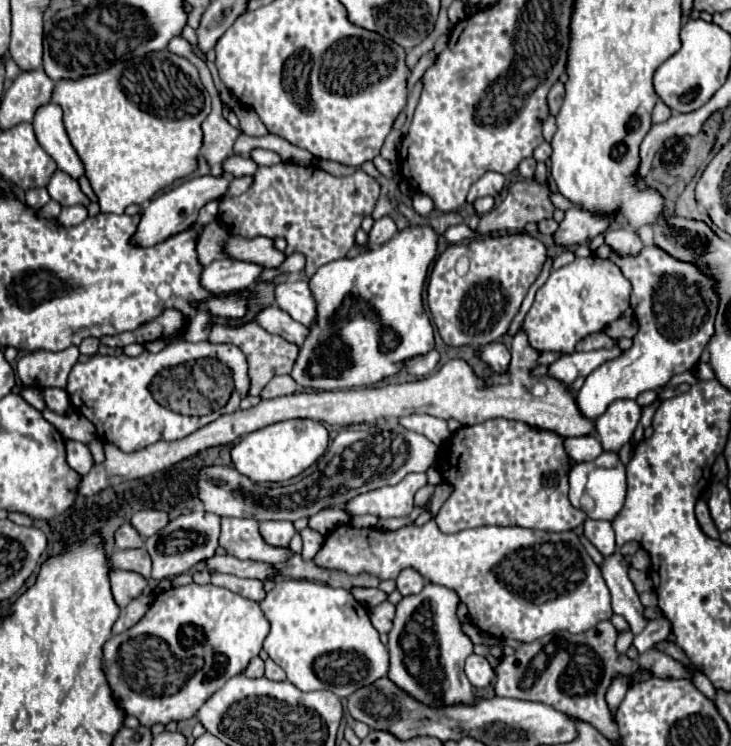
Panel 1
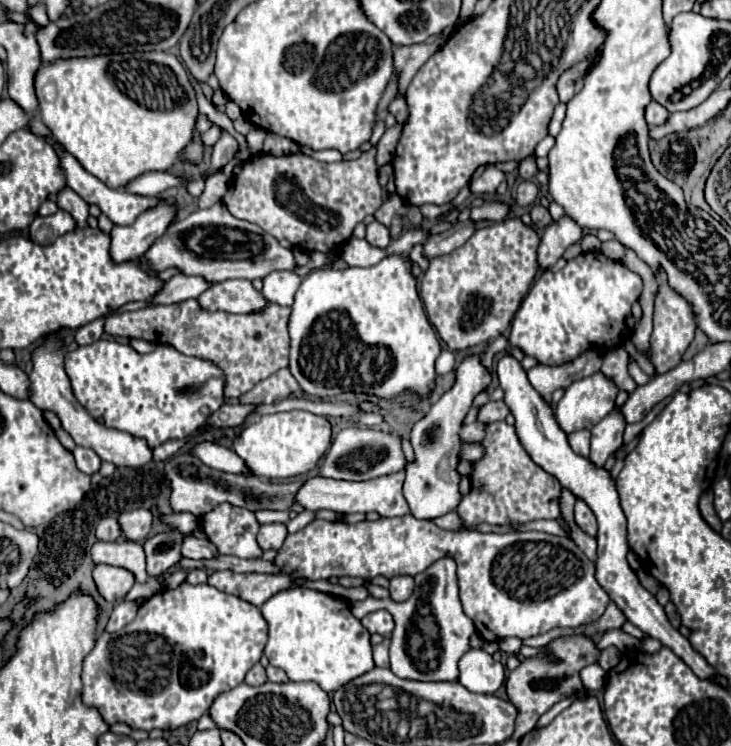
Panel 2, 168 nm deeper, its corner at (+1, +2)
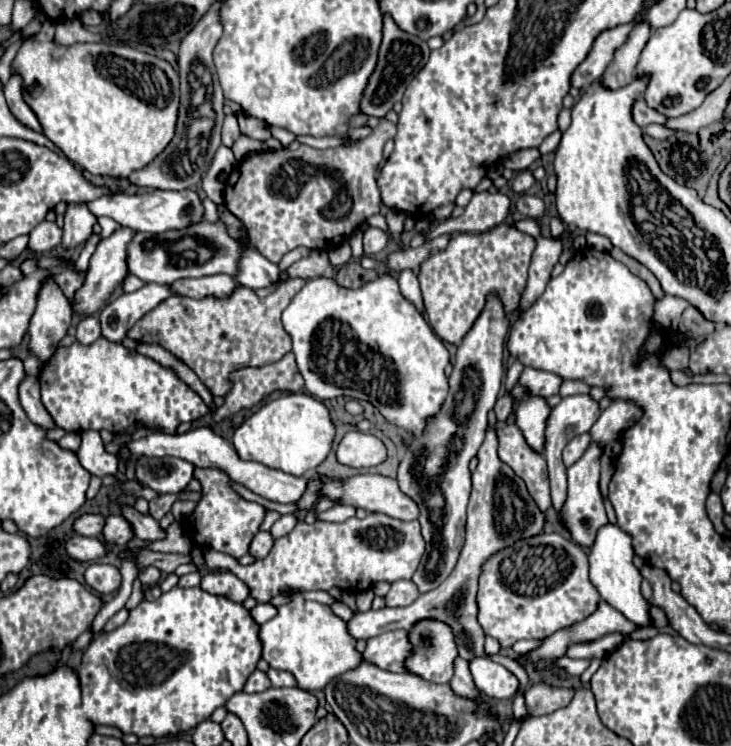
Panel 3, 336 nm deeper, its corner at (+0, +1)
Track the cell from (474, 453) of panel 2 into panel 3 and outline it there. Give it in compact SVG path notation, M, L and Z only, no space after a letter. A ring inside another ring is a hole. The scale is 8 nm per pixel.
M494 410L488 414L488 422L491 428L487 430L485 442L479 448L479 464L473 472L473 490L467 506L467 538L465 546L461 550L461 556L457 560L455 570L449 574L449 578L439 584L435 590L421 594L411 606L405 608L381 608L381 610L367 610L367 612L355 612L351 620L347 620L347 632L355 640L367 640L373 636L379 636L387 630L397 630L405 628L411 630L417 622L421 620L439 620L445 622L455 636L457 644L457 654L465 658L467 662L485 656L485 658L495 658L485 654L483 650L483 628L477 622L477 580L483 572L483 564L497 554L499 550L513 546L517 540L537 536L543 526L545 526L545 512L535 504L531 494L525 488L525 482L497 456L497 432L495 432L495 422L497 422Z

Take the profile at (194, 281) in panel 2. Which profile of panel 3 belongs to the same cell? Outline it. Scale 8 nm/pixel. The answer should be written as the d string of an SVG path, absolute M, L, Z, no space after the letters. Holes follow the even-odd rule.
M145 284L141 290L131 294L121 294L117 300L107 304L101 314L101 336L111 342L121 342L127 336L127 330L149 310L153 310L163 298L169 298L173 292L165 284Z

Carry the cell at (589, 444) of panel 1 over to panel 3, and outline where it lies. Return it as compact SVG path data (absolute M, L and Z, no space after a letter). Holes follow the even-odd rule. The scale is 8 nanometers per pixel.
M579 434L579 436L575 436L575 438L563 448L563 464L565 464L565 466L575 464L575 462L583 456L583 452L587 450L589 444L591 444L589 434Z

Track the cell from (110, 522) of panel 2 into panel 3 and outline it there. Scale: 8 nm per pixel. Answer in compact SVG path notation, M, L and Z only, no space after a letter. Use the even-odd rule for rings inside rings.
M81 514L73 522L73 530L81 536L101 536L103 530L103 516L101 514Z

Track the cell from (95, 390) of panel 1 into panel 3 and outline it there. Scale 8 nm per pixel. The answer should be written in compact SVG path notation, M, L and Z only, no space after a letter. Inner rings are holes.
M99 338L89 346L79 342L73 342L67 348L59 346L43 366L39 378L43 406L56 426L67 432L103 428L111 434L119 434L147 426L175 434L175 428L181 422L193 422L209 412L201 396L169 368L105 338Z

